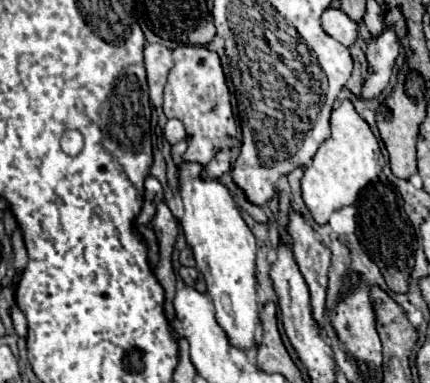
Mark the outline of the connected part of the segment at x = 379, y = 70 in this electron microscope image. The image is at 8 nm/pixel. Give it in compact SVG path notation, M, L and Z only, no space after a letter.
M385 29L379 37L373 37L367 43L367 59L369 59L369 77L363 85L363 97L371 99L383 91L389 83L391 69L399 55L399 45L393 29Z

